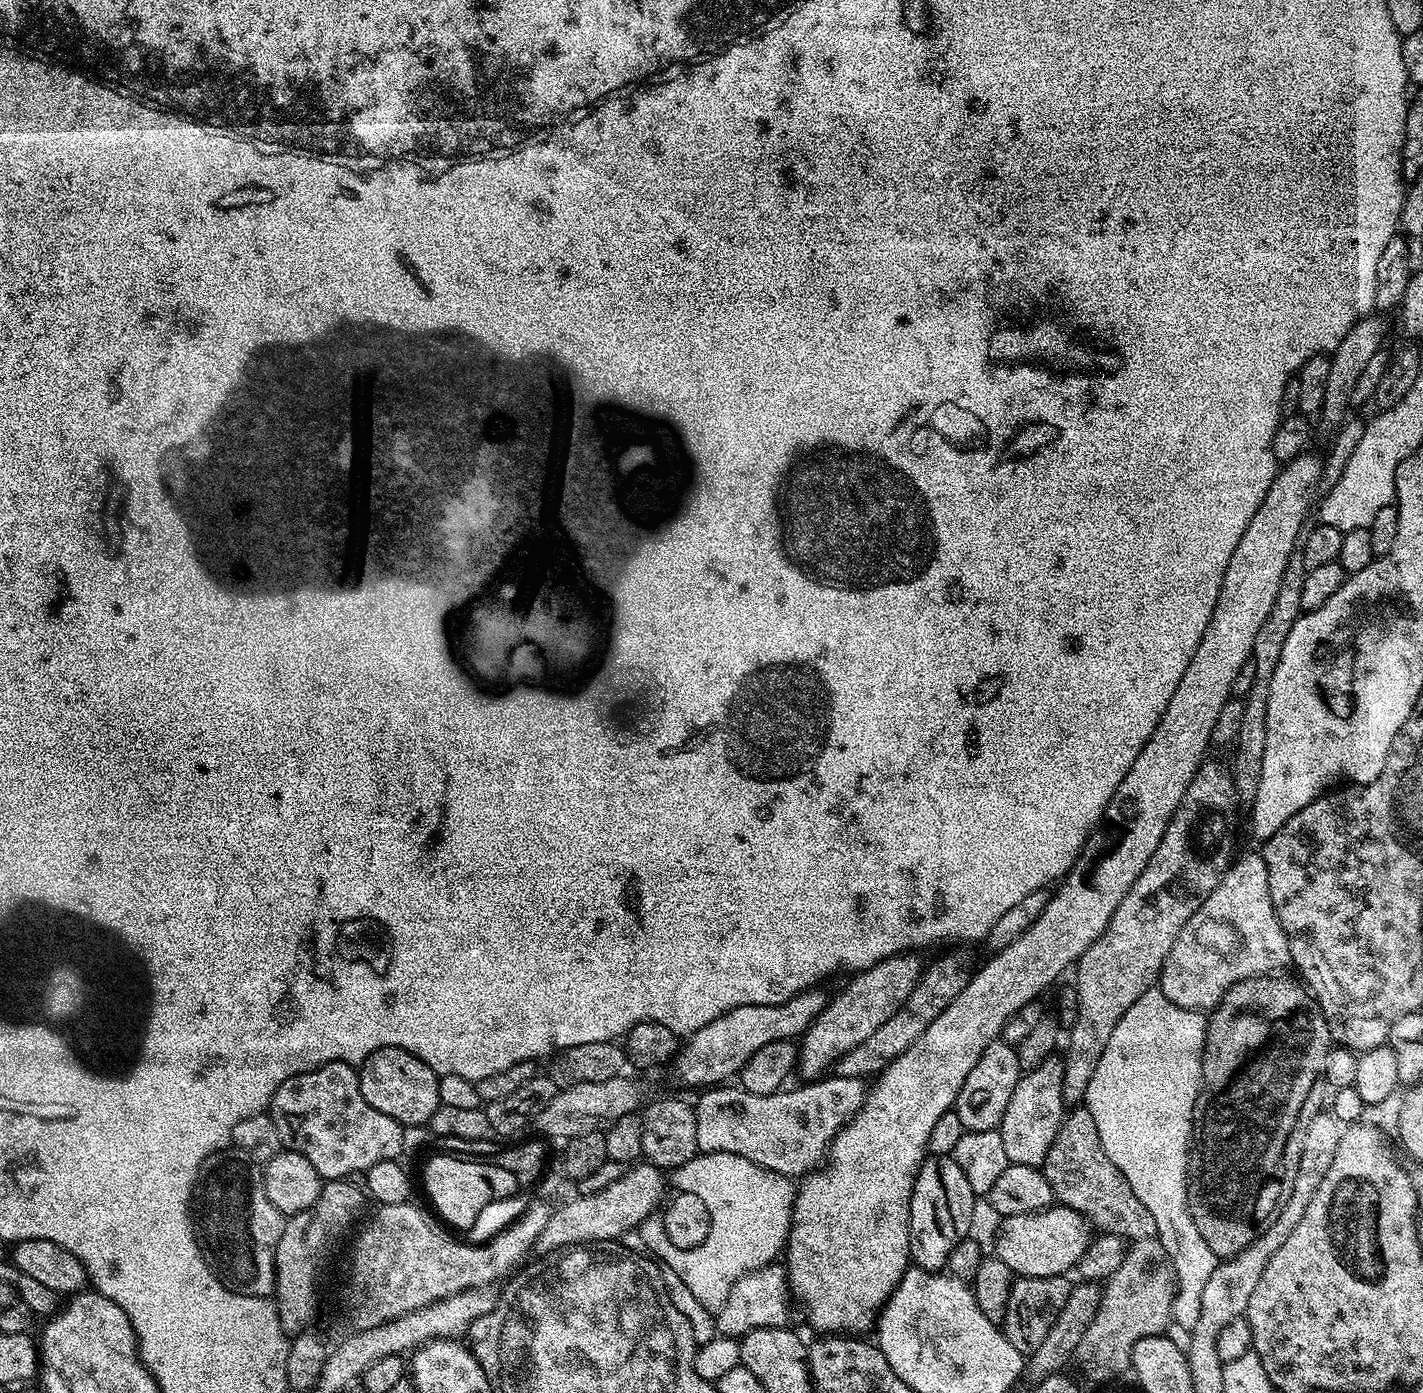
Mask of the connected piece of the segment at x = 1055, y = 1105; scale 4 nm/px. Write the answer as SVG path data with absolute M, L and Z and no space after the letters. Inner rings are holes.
M1054 1054L1049 1060L1042 1062L1042 1066L1023 1073L1014 1086L1014 1094L1010 1094L1006 1114L1002 1114L998 1129L1002 1134L1002 1147L1006 1149L1006 1158L1010 1164L1040 1168L1046 1154L1050 1154L1050 1146L1054 1146L1054 1138L1066 1115L1066 1105L1062 1098L1063 1069L1063 1059Z

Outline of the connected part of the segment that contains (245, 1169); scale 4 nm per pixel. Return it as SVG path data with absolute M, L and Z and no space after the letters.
M232 1150L208 1156L198 1170L196 1184L192 1188L190 1215L194 1221L196 1240L205 1260L211 1263L216 1277L231 1292L243 1296L273 1295L276 1287L276 1247L278 1238L282 1238L286 1216L276 1209L270 1198L266 1198L263 1171L253 1161Z

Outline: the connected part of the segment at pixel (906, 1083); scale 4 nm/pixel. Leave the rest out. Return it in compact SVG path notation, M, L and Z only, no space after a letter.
M1306 450L1298 458L1287 461L1277 471L1270 490L1266 490L1266 498L1262 498L1262 506L1258 506L1258 514L1254 514L1254 518L1250 518L1250 526L1246 526L1246 534L1242 534L1242 539L1238 542L1238 546L1234 546L1234 554L1230 554L1230 566L1226 566L1226 574L1222 578L1222 590L1218 594L1218 602L1214 606L1214 614L1210 614L1210 622L1206 626L1206 634L1202 634L1202 642L1198 642L1198 650L1194 650L1194 658L1190 658L1190 666L1186 666L1186 674L1182 674L1182 679L1178 681L1178 687L1176 687L1174 694L1170 698L1170 706L1166 706L1166 714L1162 714L1154 734L1148 739L1146 746L1142 746L1142 754L1138 754L1138 758L1134 758L1134 766L1130 766L1126 778L1122 778L1118 790L1114 790L1114 794L1106 806L1096 831L1088 837L1083 850L1080 851L1080 856L1072 863L1072 869L1069 870L1067 876L1063 877L1055 885L1055 888L1057 887L1056 893L1053 891L1049 895L1046 906L1042 910L1042 914L1038 914L1034 926L1030 926L1030 930L1023 932L1017 940L1010 942L1010 946L1006 946L1001 952L992 952L989 955L989 960L973 976L971 973L967 977L962 994L958 994L958 998L954 998L954 1002L950 1002L950 1006L946 1006L946 1010L942 1010L942 1014L938 1014L938 1018L934 1018L934 1022L930 1022L930 1026L926 1026L926 1030L922 1030L922 1038L918 1038L918 1042L914 1042L914 1046L907 1048L902 1055L894 1058L884 1067L884 1071L875 1077L874 1083L876 1085L873 1088L871 1085L867 1089L864 1105L860 1107L858 1114L854 1114L852 1121L832 1140L832 1146L828 1149L823 1165L817 1168L815 1172L808 1173L807 1176L799 1181L796 1189L796 1201L792 1204L792 1225L788 1231L788 1242L785 1244L782 1253L782 1263L788 1274L788 1286L791 1295L795 1299L797 1296L804 1303L804 1308L808 1311L808 1320L817 1328L817 1333L864 1334L860 1332L866 1331L867 1328L869 1331L875 1325L880 1309L892 1297L892 1292L910 1267L910 1226L908 1225L910 1222L910 1202L912 1201L916 1175L920 1167L924 1165L926 1153L928 1152L930 1129L937 1124L938 1118L942 1118L942 1114L953 1111L958 1098L958 1090L962 1090L962 1082L966 1082L966 1074L970 1074L970 1070L974 1070L974 1065L978 1063L978 1058L982 1058L982 1050L986 1050L988 1043L997 1039L1003 1033L1006 1026L1006 1018L1010 1018L1010 1014L1014 1014L1014 1010L1022 1010L1022 1006L1039 1001L1041 999L1039 996L1067 968L1069 971L1082 954L1086 954L1086 950L1090 945L1104 933L1110 918L1114 918L1114 910L1118 910L1118 902L1122 902L1122 898L1126 898L1126 894L1130 890L1130 886L1134 886L1138 874L1142 874L1142 870L1146 870L1146 862L1150 862L1150 858L1154 858L1154 850L1158 850L1158 842L1162 842L1162 834L1166 834L1166 826L1172 821L1172 815L1178 810L1178 806L1182 802L1190 782L1196 777L1197 770L1201 764L1205 763L1206 756L1204 756L1204 751L1210 748L1212 744L1214 722L1218 722L1218 714L1222 714L1222 706L1226 706L1226 702L1233 699L1232 687L1234 686L1234 678L1238 678L1238 670L1242 670L1243 664L1252 659L1254 638L1258 634L1258 629L1262 626L1262 622L1266 622L1266 618L1270 615L1270 610L1274 610L1274 598L1278 598L1278 586L1282 586L1282 578L1286 574L1288 563L1294 559L1294 553L1301 543L1302 533L1306 528L1304 519L1307 518L1308 511L1311 508L1313 511L1314 500L1312 504L1312 495L1315 494L1316 488L1319 489L1321 487L1320 479L1323 473L1323 459L1319 455L1316 457L1312 450Z

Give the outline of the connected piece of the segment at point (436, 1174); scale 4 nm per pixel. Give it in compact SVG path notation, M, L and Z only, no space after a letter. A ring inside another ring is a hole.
M439 1154L424 1168L424 1192L435 1215L449 1229L472 1228L491 1204L508 1200L518 1191L514 1174L480 1158Z

